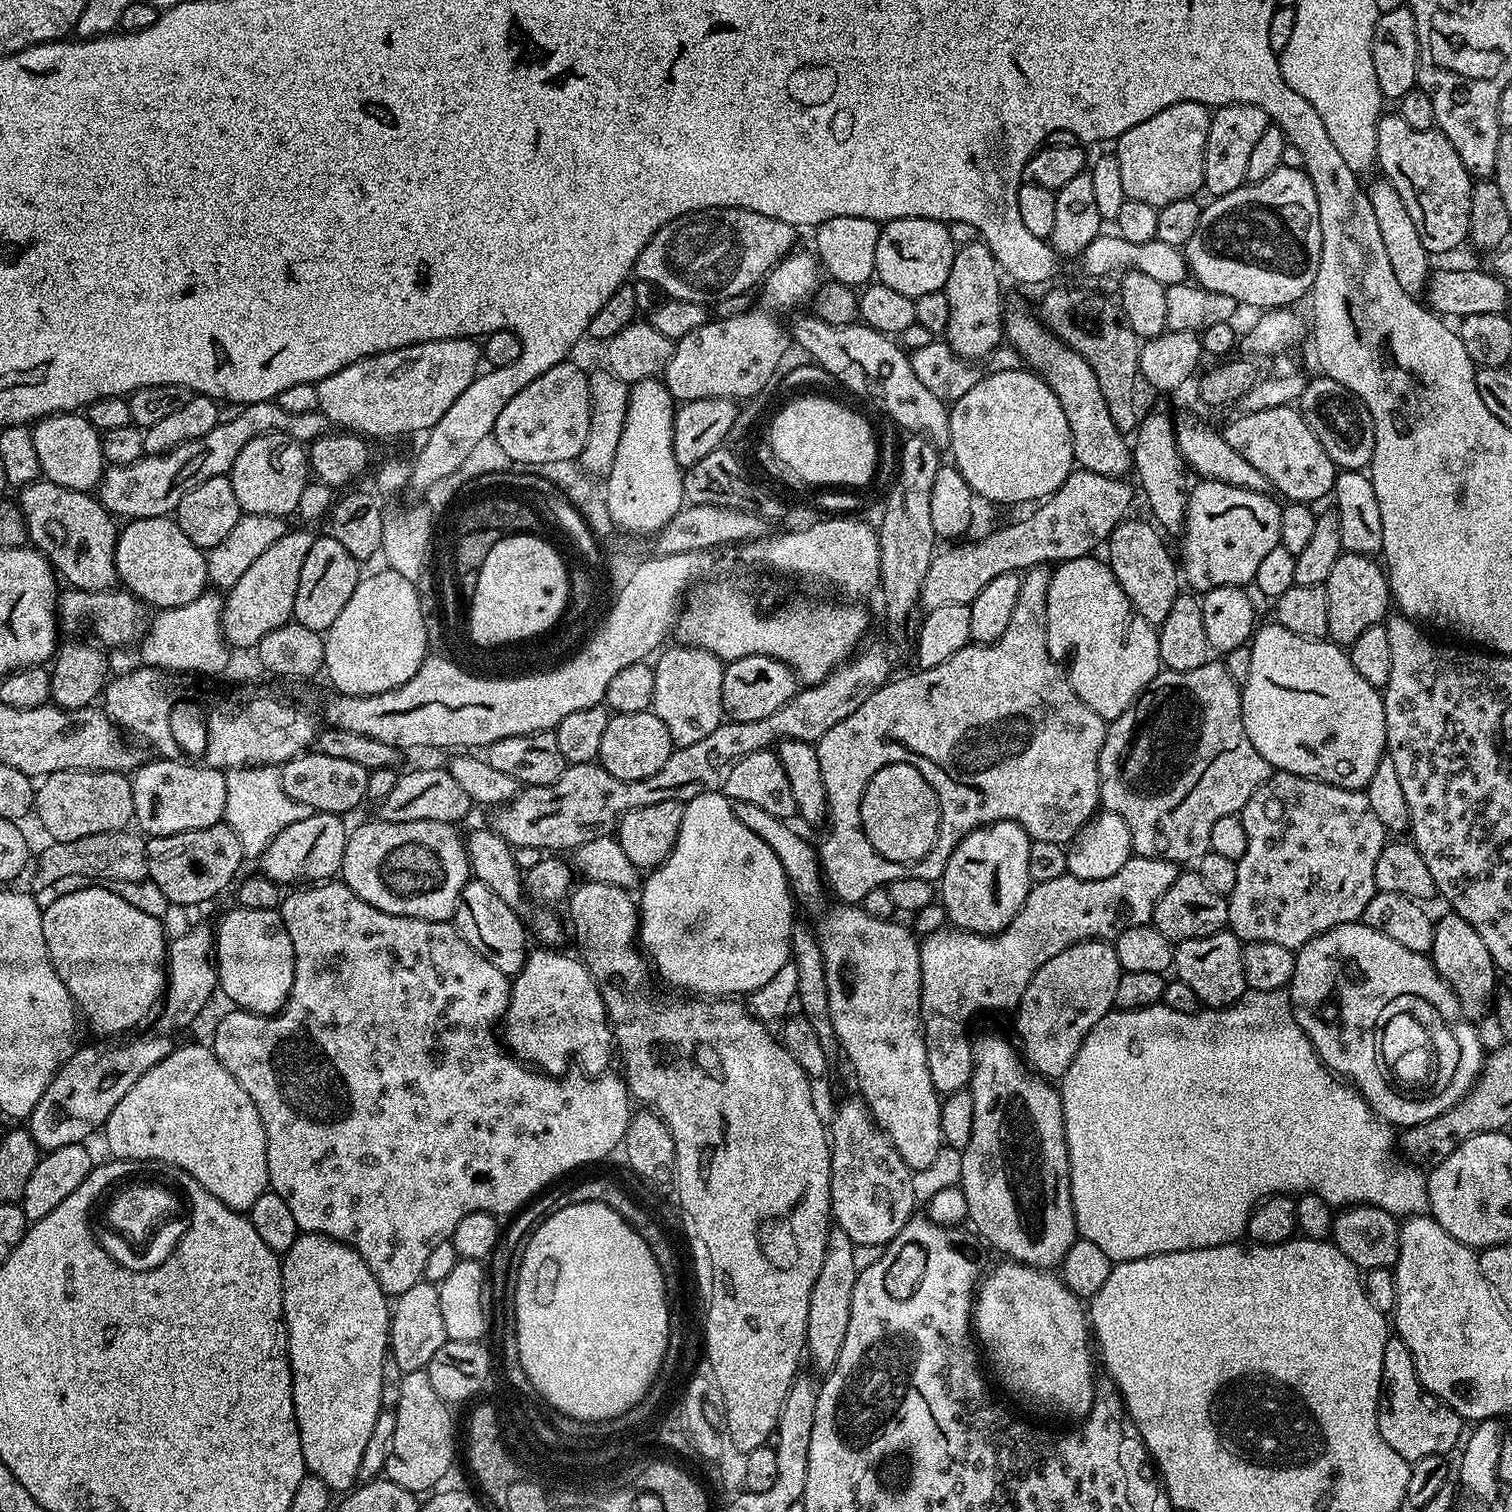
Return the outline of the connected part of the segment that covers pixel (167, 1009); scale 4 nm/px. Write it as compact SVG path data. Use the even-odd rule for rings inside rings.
M200 922L193 923L192 928L182 938L171 941L168 945L168 959L166 961L166 991L162 997L162 1009L164 1008L164 1020L172 1028L184 1028L187 1024L192 1024L196 1020L196 1015L207 1006L212 1000L212 995L217 995L218 981L216 978L216 961L214 959L214 932L211 927L207 928L206 925Z

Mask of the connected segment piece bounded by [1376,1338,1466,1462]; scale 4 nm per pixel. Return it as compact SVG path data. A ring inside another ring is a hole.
M1389 1338L1382 1354L1382 1378L1380 1379L1380 1407L1376 1414L1376 1425L1390 1446L1403 1460L1415 1462L1431 1456L1444 1456L1452 1447L1461 1443L1466 1432L1465 1421L1450 1406L1446 1406L1434 1394L1420 1384L1406 1350L1406 1342Z

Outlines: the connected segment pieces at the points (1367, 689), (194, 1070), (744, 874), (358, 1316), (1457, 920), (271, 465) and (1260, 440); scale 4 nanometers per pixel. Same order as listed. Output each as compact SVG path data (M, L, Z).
M1278 623L1257 627L1250 641L1250 674L1242 683L1242 722L1254 750L1273 769L1324 780L1339 788L1367 789L1378 762L1386 754L1383 695L1354 670L1347 651L1327 639L1307 640Z
M207 1043L173 1047L171 1054L162 1058L158 1066L146 1070L146 1074L126 1090L122 1102L114 1106L102 1135L112 1155L109 1157L120 1162L157 1160L160 1163L157 1165L181 1168L235 1212L247 1213L269 1187L266 1130L262 1126L262 1118L258 1118L258 1106L254 1106L250 1094L238 1086L234 1074L220 1065L219 1058Z
M723 791L698 794L698 798L687 801L684 804L682 826L678 830L674 850L669 854L667 860L660 863L659 868L651 869L643 877L642 887L638 892L639 947L646 953L655 975L657 972L670 987L685 988L688 991L685 993L696 998L740 998L754 992L769 982L774 974L777 974L781 963L789 959L792 950L794 897L791 888L788 887L786 874L782 870L782 862L778 862L778 854L774 854L774 850L770 850L770 846L766 846L766 842L762 838L758 838L758 834L754 834L754 830L746 830L746 826L742 826L742 822L738 822L732 806L733 801L729 800Z
M297 1236L294 1246L283 1253L280 1269L304 1466L333 1493L344 1494L357 1483L366 1442L382 1410L382 1362L390 1354L390 1300L356 1250L328 1236Z
M1447 914L1441 920L1435 921L1434 942L1430 959L1436 972L1452 988L1458 998L1462 1014L1468 1020L1480 1022L1484 1015L1491 1013L1494 1008L1494 997L1498 987L1498 969L1490 950L1486 950L1486 942L1466 918L1455 914Z
M285 432L254 438L246 442L242 454L234 458L230 479L241 513L291 517L290 514L296 512L298 497L310 483L310 465L305 445Z
M1295 407L1258 410L1237 415L1237 420L1222 428L1222 435L1254 470L1266 474L1269 485L1277 488L1288 502L1315 505L1336 487L1338 469L1335 462L1322 450L1322 442L1310 430L1304 415Z

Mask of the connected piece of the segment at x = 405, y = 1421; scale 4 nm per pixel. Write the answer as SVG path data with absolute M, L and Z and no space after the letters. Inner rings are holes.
M427 1371L406 1372L398 1386L396 1425L383 1475L398 1486L417 1494L428 1494L456 1460L456 1432L452 1429L453 1409L434 1391Z

